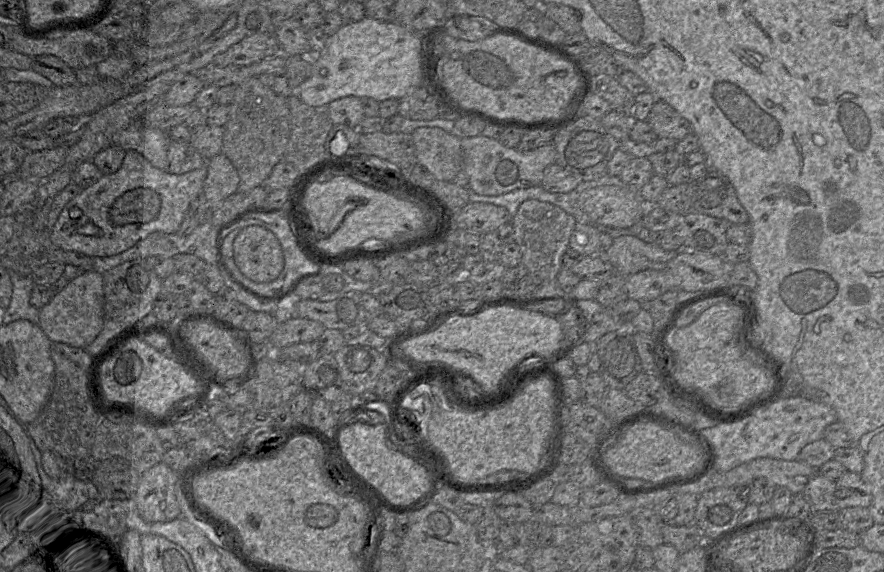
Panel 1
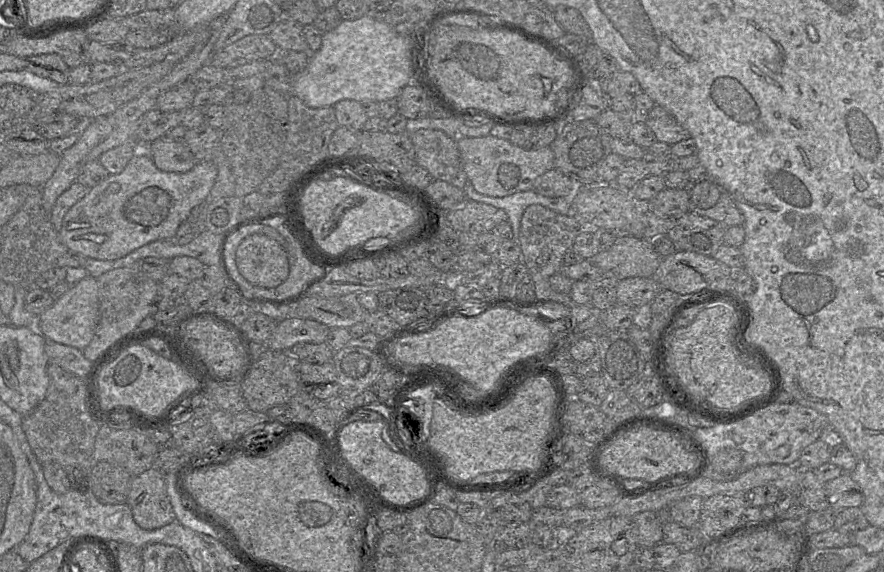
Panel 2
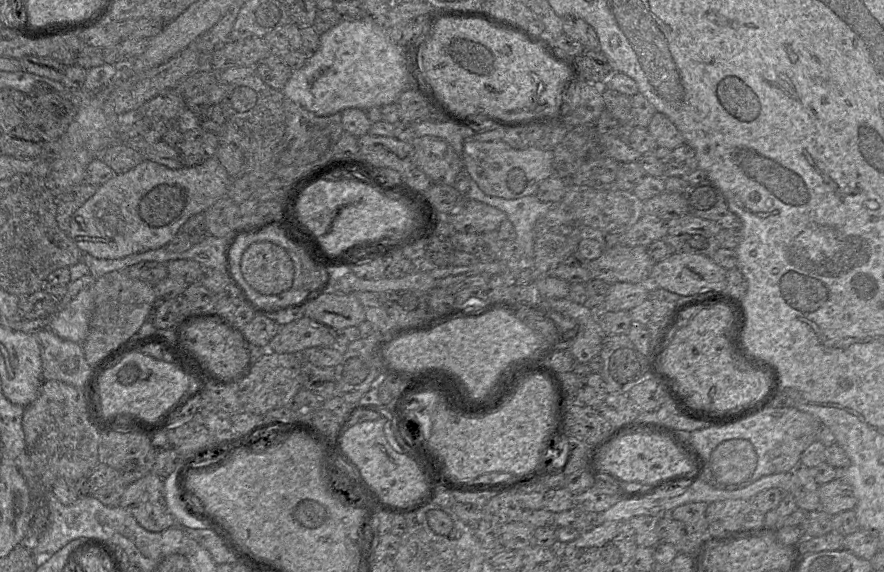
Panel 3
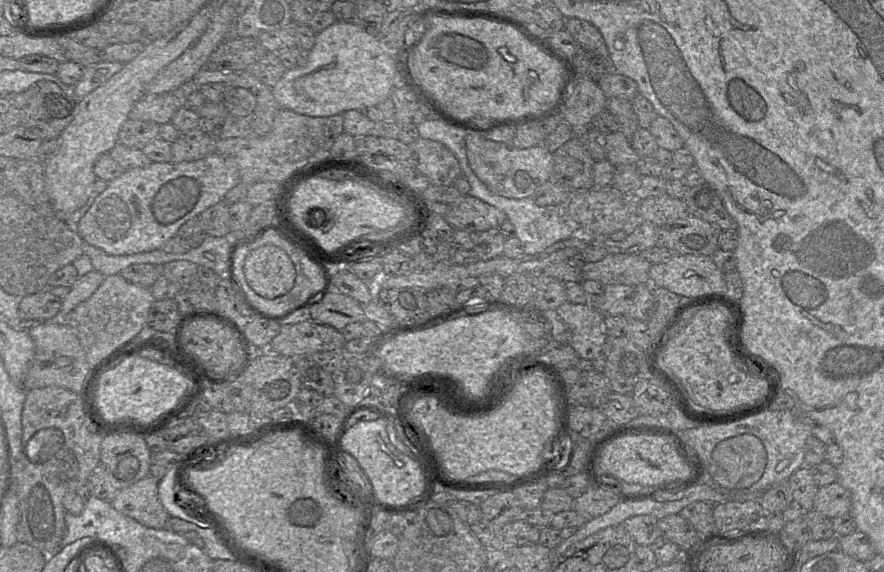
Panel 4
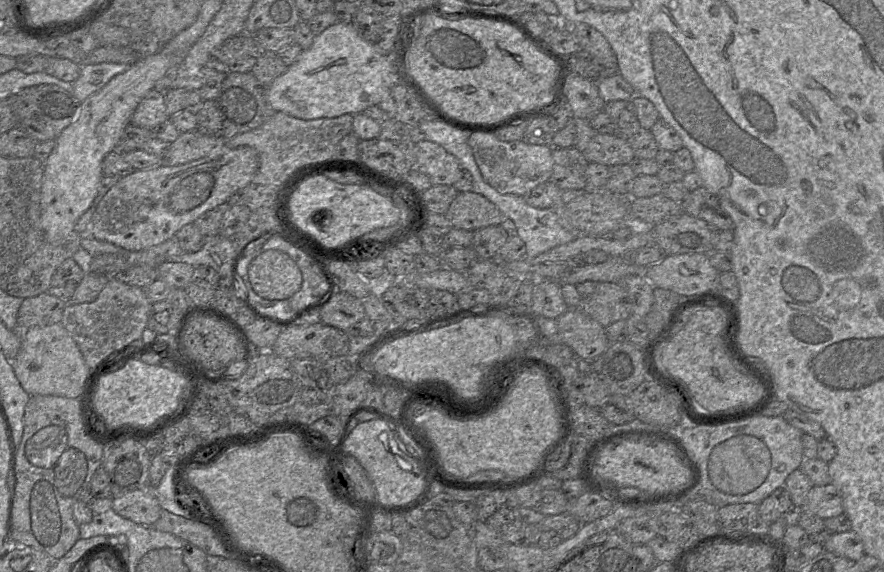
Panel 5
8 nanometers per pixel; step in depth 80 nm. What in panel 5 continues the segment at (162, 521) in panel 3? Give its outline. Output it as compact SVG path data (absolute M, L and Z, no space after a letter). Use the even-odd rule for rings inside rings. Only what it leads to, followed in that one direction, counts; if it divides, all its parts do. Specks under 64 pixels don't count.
M151 485L113 499L114 511L123 518L143 526L152 526L161 516L162 508Z

